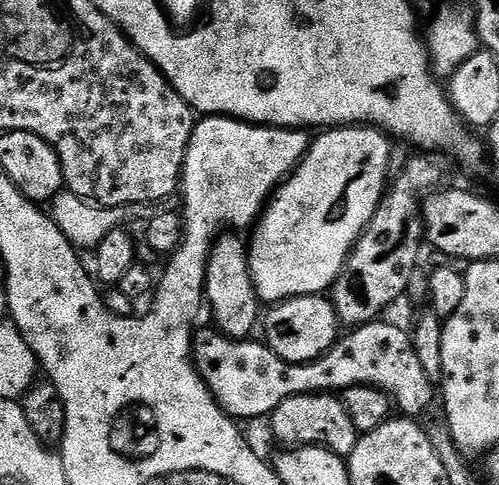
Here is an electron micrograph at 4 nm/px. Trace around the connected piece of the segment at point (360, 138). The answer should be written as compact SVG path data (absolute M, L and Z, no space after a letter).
M371 126L330 128L308 145L304 161L276 190L250 236L248 261L256 292L265 305L279 304L295 296L327 293L348 265L352 247L360 241L370 218L378 210L390 184L388 167L392 164L392 144L385 133Z

